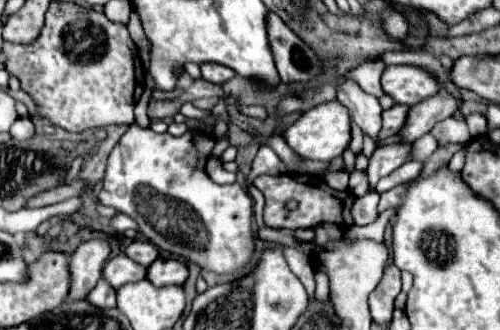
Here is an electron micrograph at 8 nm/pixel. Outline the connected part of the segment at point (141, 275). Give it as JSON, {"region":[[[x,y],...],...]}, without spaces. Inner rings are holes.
{"region":[[[117,255],[113,259],[109,259],[101,271],[101,277],[113,287],[113,289],[119,289],[121,285],[125,283],[131,283],[131,281],[139,281],[139,279],[145,279],[145,269],[139,267],[139,263],[127,259],[127,255]]]}

